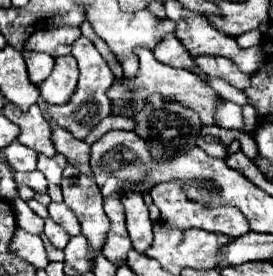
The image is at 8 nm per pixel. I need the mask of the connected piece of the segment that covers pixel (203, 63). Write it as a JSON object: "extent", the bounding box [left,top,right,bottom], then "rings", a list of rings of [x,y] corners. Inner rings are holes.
{"extent":[196,55,252,91],"rings":[[[200,55],[200,57],[196,57],[196,65],[206,75],[210,75],[210,77],[222,77],[222,79],[226,79],[230,85],[234,85],[240,91],[244,91],[244,89],[250,87],[252,75],[246,75],[246,73],[238,71],[238,67],[234,63],[230,63],[230,59]]]}

